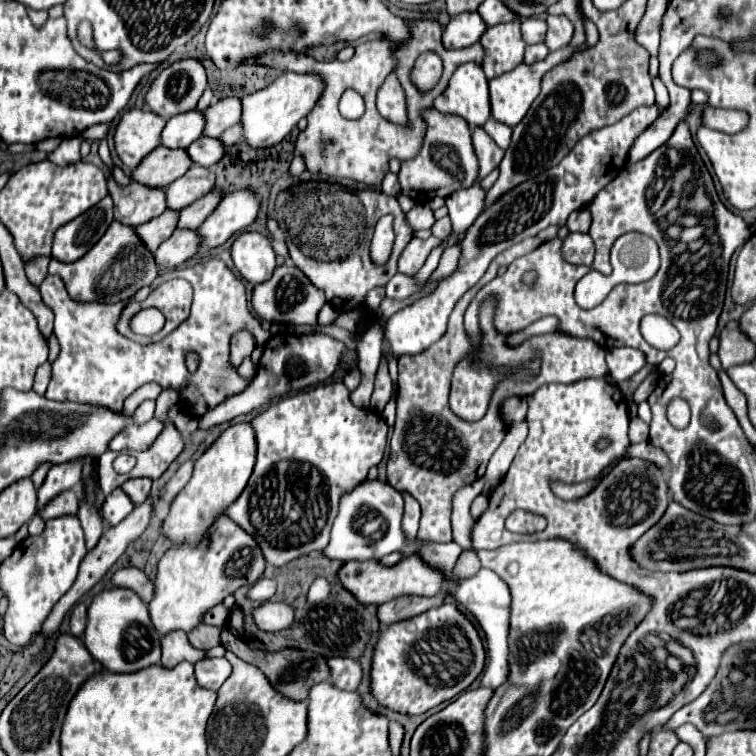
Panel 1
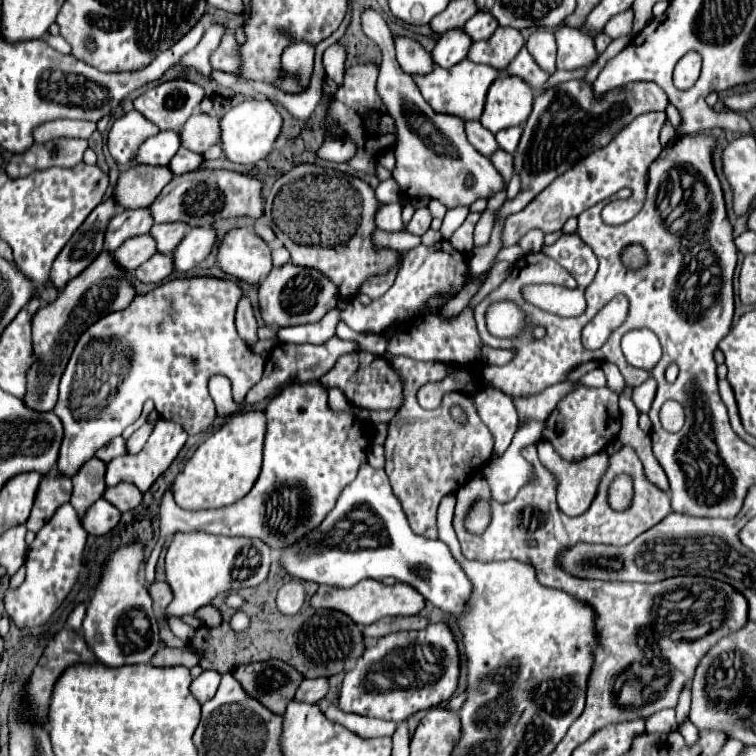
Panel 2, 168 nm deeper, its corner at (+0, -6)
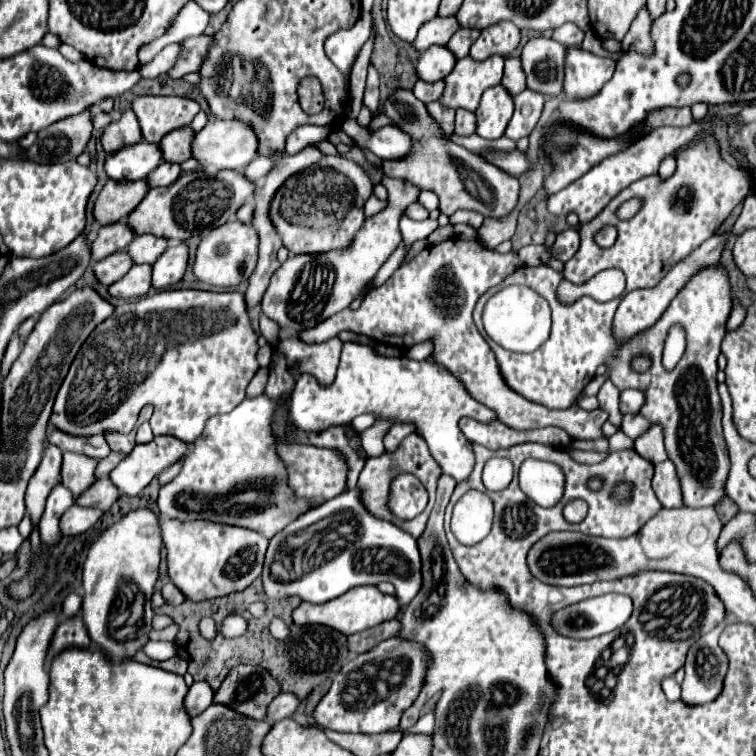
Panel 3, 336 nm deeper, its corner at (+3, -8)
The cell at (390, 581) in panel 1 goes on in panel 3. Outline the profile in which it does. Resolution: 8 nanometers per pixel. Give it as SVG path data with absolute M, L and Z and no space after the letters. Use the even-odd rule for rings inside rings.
M365 586L365 588L351 588L349 592L345 592L345 596L339 596L337 600L329 600L325 604L299 604L293 610L293 624L299 626L307 626L307 624L323 624L329 626L345 636L373 628L381 622L393 620L399 614L399 604L395 596L387 596L383 594L377 586Z

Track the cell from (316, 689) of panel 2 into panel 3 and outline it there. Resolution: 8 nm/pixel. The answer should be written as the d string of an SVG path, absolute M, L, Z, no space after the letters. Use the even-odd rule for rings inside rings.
M281 692L281 694L277 694L275 700L267 706L267 716L265 716L265 720L273 726L275 722L279 722L279 720L283 720L283 718L289 718L289 716L295 712L297 706L299 706L297 696L289 694L289 692Z

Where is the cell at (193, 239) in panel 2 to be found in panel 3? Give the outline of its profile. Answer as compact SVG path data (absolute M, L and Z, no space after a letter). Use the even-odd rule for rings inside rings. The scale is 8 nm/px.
M181 242L177 246L167 248L157 262L153 264L151 272L151 286L155 290L165 290L173 284L177 284L187 268L187 246Z

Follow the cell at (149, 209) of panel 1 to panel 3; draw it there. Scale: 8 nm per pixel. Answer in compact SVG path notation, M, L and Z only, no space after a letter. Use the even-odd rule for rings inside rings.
M115 222L109 226L101 226L97 230L95 240L91 242L91 258L103 260L115 252L121 252L129 246L129 242L133 240L133 232L129 232L129 226L125 222Z

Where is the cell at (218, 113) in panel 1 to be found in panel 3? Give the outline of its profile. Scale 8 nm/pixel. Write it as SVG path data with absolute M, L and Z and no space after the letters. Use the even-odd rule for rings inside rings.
M179 128L177 132L169 132L169 136L163 136L163 140L159 142L163 160L165 162L175 162L175 164L181 164L181 162L189 160L189 156L191 156L189 140L191 138L193 138L191 128Z

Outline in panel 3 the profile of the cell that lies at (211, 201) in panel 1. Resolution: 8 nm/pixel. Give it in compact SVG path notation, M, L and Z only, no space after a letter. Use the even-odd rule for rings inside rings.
M145 234L145 236L135 236L133 244L127 246L127 254L131 256L133 264L153 264L153 260L157 260L157 256L165 252L165 248L167 240Z

